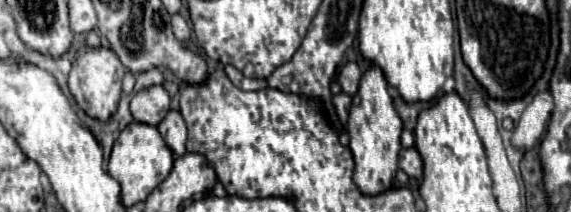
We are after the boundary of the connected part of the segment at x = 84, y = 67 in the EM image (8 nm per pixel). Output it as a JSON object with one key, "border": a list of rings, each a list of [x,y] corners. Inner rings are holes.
{"border":[[[84,47],[76,53],[72,61],[72,69],[68,73],[68,89],[76,99],[78,107],[82,107],[90,117],[98,121],[106,121],[120,101],[120,85],[126,69],[122,67],[118,55],[108,47]]]}

